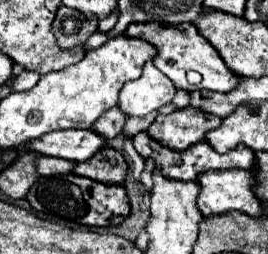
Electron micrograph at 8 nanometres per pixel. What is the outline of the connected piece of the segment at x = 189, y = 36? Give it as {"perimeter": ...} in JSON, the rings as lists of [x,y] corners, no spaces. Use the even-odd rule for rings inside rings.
{"perimeter":[[[134,23],[132,27],[126,29],[126,35],[130,37],[142,37],[148,43],[152,43],[156,47],[156,55],[152,59],[152,63],[172,79],[172,83],[176,85],[176,89],[184,89],[184,91],[200,91],[200,89],[208,89],[208,91],[222,91],[228,93],[232,89],[236,89],[240,85],[240,75],[236,75],[234,71],[230,71],[226,67],[226,63],[220,59],[218,51],[200,35],[200,31],[192,25],[192,23],[180,23],[176,27],[168,27],[168,23]],[[186,71],[198,71],[202,75],[202,83],[200,85],[190,85],[186,81]]]}

